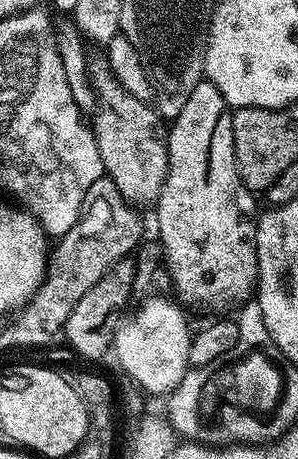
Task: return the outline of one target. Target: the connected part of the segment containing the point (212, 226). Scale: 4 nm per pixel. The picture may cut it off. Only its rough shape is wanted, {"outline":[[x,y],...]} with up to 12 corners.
{"outline":[[208,80],[172,119],[157,230],[173,290],[257,277],[254,191]]}

